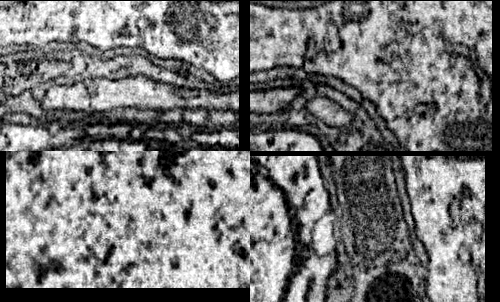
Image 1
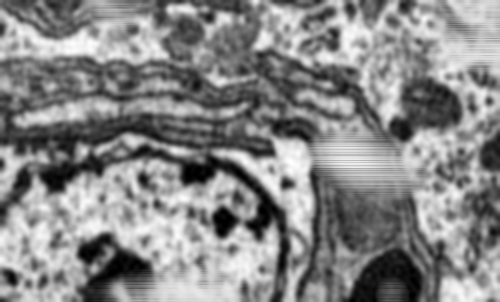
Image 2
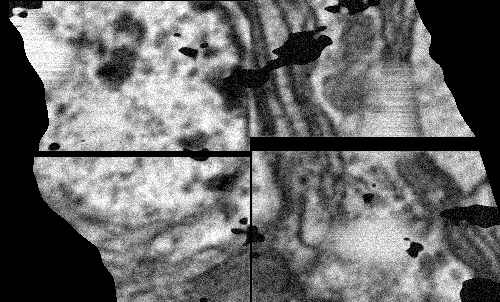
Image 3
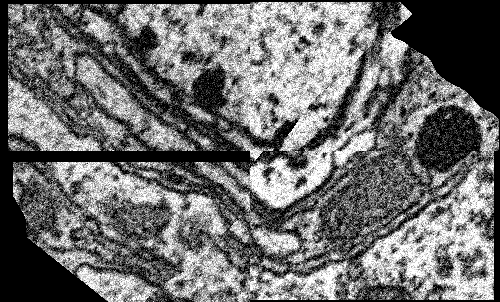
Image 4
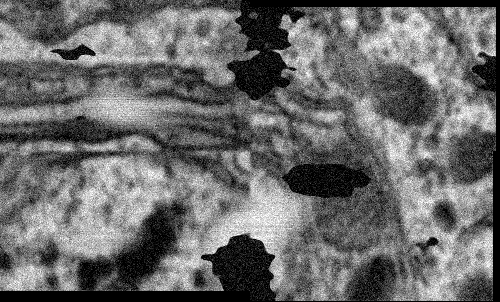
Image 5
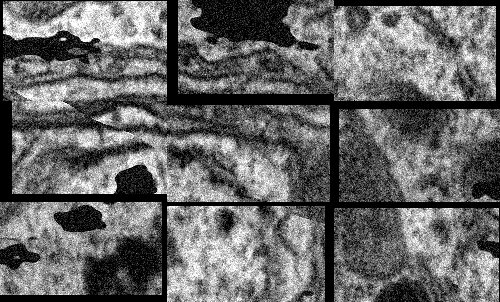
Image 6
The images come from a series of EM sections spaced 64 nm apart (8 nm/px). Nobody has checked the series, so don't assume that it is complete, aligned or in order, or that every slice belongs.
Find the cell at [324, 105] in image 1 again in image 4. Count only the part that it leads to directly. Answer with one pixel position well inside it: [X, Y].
[273, 243]

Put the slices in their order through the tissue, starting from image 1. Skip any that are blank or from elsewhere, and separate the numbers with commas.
1, 4, 3, 2, 6, 5

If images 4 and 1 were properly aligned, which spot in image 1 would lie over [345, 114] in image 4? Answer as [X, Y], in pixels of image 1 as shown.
[288, 259]

